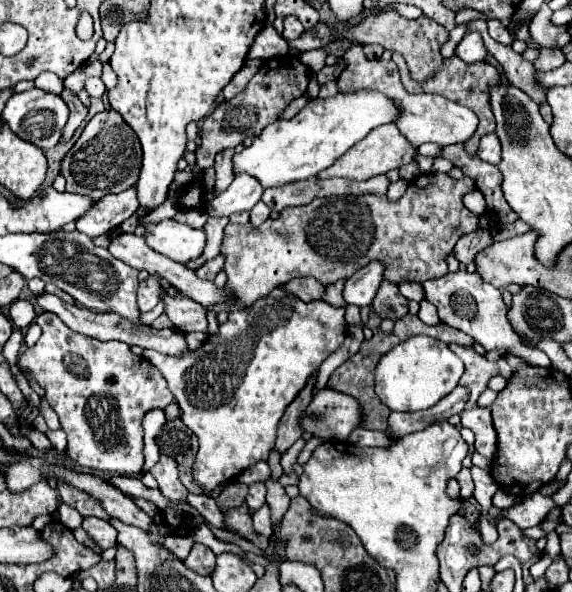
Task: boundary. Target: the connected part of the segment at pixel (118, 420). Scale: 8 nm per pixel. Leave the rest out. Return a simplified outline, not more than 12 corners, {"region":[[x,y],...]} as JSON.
{"region":[[39,313],[21,353],[85,469],[137,477],[173,401],[123,341]]}

